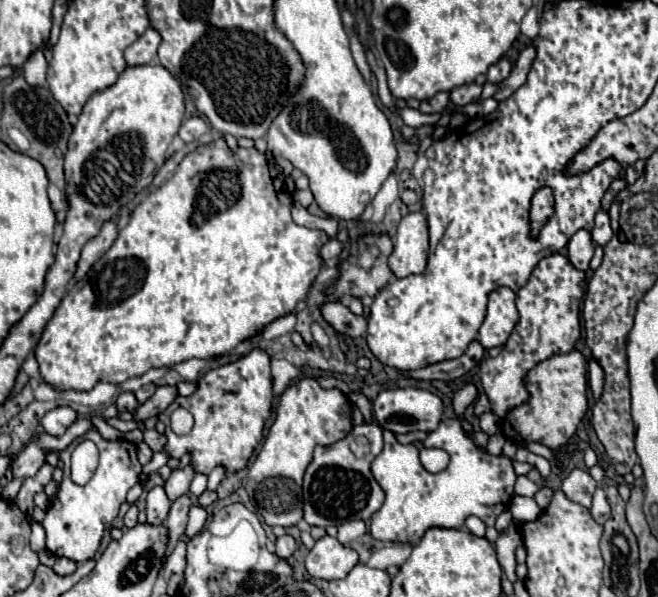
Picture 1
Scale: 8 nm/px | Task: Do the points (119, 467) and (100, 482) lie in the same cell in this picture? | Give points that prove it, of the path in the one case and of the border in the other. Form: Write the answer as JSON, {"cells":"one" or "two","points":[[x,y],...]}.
{"cells":"one","points":[[102,482]]}

